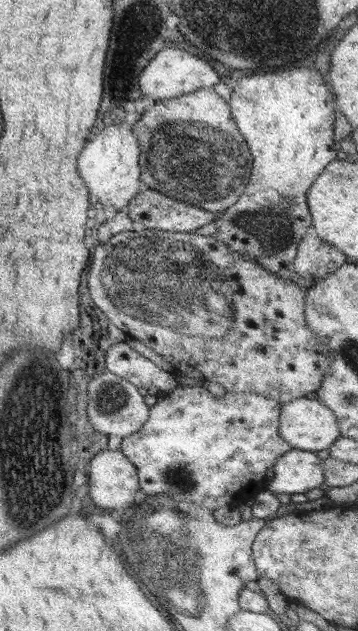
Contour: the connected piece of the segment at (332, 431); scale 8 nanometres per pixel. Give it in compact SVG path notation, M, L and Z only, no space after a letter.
M298 398L283 403L279 434L293 448L322 451L328 449L340 433L338 418L319 399Z

